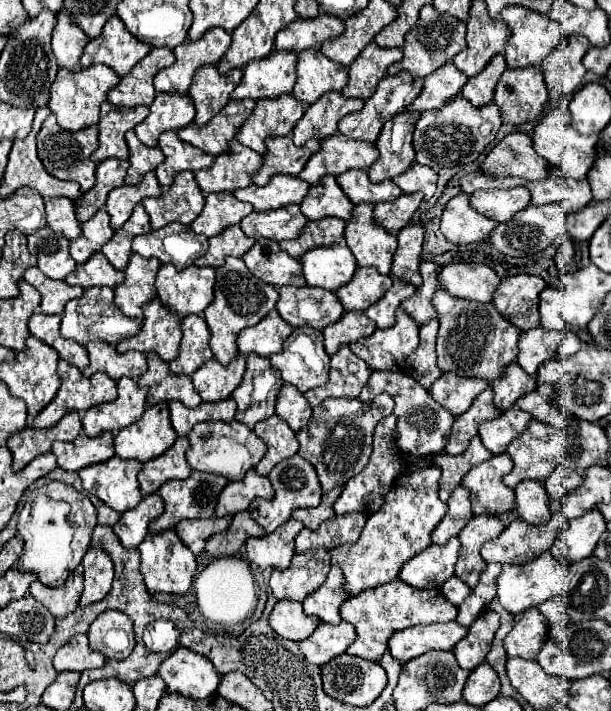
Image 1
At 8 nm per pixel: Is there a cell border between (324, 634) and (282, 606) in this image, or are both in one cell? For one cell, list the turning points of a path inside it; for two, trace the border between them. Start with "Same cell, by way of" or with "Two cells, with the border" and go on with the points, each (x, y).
Two cells, with the border (299, 642), (310, 637), (319, 626), (319, 623), (322, 622)

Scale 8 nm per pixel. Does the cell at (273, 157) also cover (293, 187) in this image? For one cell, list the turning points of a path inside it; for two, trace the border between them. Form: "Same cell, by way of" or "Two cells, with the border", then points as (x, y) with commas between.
Two cells, with the border (252, 183), (255, 183), (255, 185), (260, 186), (267, 185), (267, 183), (275, 175), (278, 175), (279, 173), (299, 176)

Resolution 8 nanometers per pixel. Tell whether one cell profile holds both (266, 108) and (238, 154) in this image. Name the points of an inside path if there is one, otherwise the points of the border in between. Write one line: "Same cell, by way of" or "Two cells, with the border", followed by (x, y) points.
Two cells, with the border (235, 140), (241, 143), (241, 145), (246, 145), (248, 148), (253, 149), (253, 151), (262, 154)

